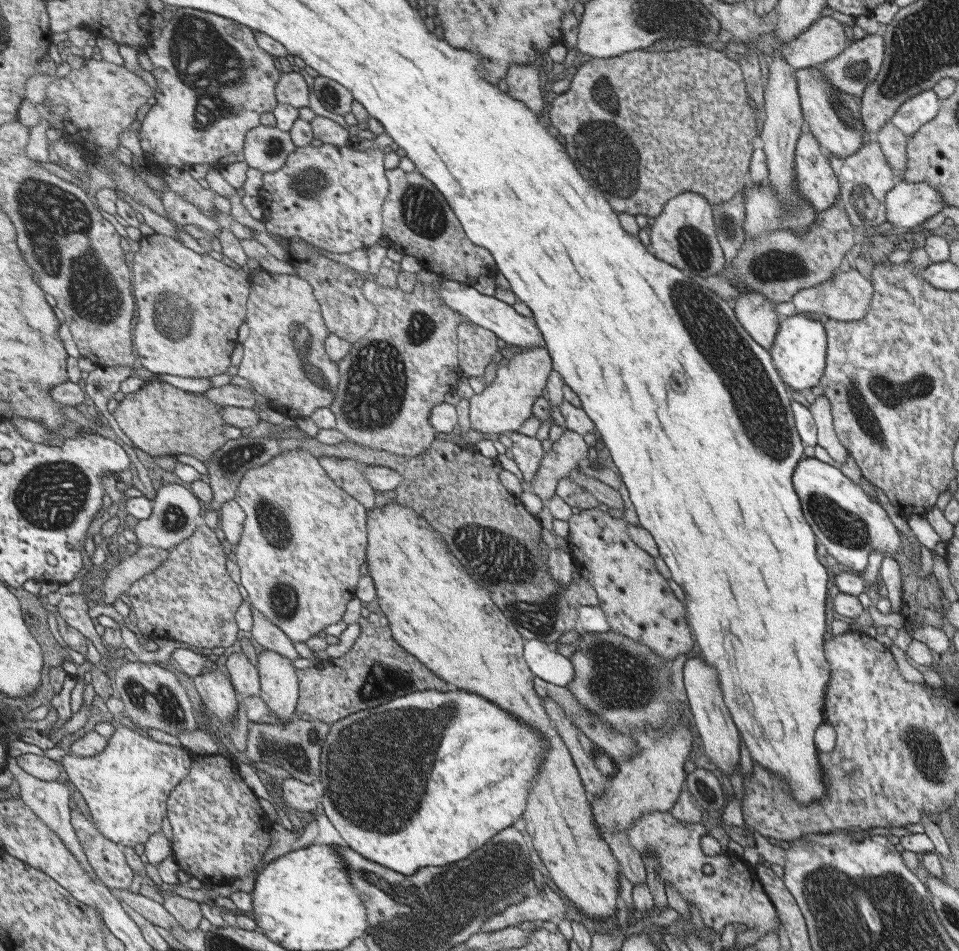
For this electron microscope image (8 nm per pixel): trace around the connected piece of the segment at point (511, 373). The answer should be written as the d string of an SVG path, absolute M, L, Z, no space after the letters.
M543 347L521 349L507 360L507 366L495 371L495 379L479 394L469 398L468 419L470 428L482 433L510 434L517 432L521 424L532 414L532 406L545 386L545 378L551 372L552 360Z

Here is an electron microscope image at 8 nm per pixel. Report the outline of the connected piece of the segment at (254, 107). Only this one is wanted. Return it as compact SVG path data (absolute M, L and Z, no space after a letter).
M179 7L161 29L160 37L152 39L144 51L152 61L152 74L157 79L156 104L138 125L138 138L147 161L153 166L160 164L164 168L174 165L182 170L201 163L220 168L244 162L243 144L247 142L247 134L262 125L261 116L273 113L278 106L276 87L282 78L271 53L259 46L255 31L220 14Z

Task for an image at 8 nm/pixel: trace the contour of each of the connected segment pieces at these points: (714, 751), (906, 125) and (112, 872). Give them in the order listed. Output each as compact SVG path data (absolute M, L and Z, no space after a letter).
M699 658L686 659L682 669L683 673L683 688L685 689L685 696L689 704L689 712L693 716L701 746L705 756L717 766L717 770L721 773L725 772L731 775L735 770L737 758L739 758L739 732L731 716L729 716L728 707L725 706L722 692L717 688L717 674L711 666L703 664Z
M931 90L915 94L896 110L889 123L910 138L919 127L937 115L939 100Z
M76 810L72 811L72 823L98 878L111 889L129 889L135 872L127 864L122 847L107 840L93 821Z

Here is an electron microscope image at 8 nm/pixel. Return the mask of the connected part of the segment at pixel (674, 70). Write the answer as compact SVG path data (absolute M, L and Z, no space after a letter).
M689 45L681 47L679 50L646 52L643 49L631 50L621 54L610 56L609 58L592 58L585 63L579 63L575 73L568 74L571 82L569 89L553 97L551 108L547 112L547 118L551 123L551 128L563 136L565 142L565 152L571 158L573 166L581 174L581 178L595 188L605 200L613 202L613 210L628 215L643 215L655 218L662 210L667 199L682 193L683 190L704 195L704 198L711 204L719 204L733 197L739 189L743 189L743 176L749 168L749 156L755 148L749 146L749 140L757 134L755 128L755 114L751 106L747 104L747 94L745 94L745 79L738 64L730 59L723 51L723 48L716 45Z

